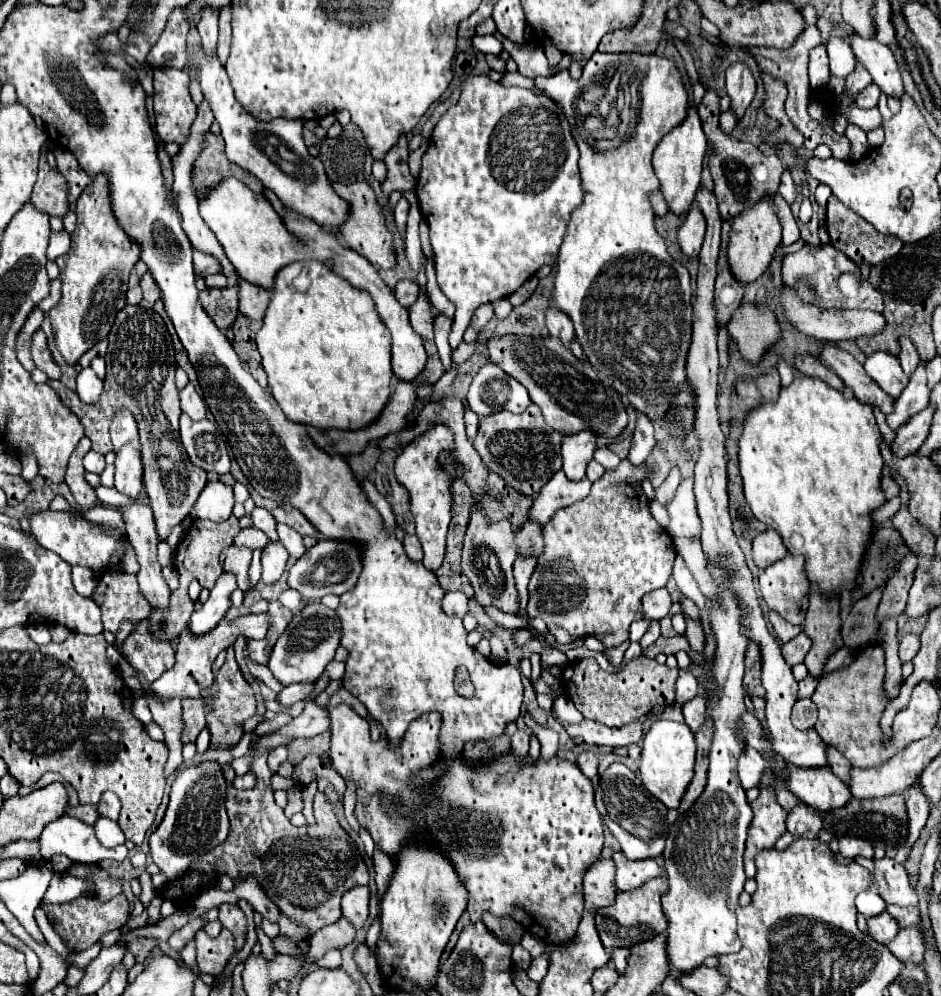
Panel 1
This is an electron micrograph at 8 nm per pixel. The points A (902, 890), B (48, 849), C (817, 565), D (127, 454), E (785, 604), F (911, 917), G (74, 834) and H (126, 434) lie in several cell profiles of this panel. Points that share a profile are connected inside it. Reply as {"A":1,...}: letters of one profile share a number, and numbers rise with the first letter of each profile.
{"A":1,"B":2,"C":3,"D":4,"E":5,"F":6,"G":2,"H":7}

